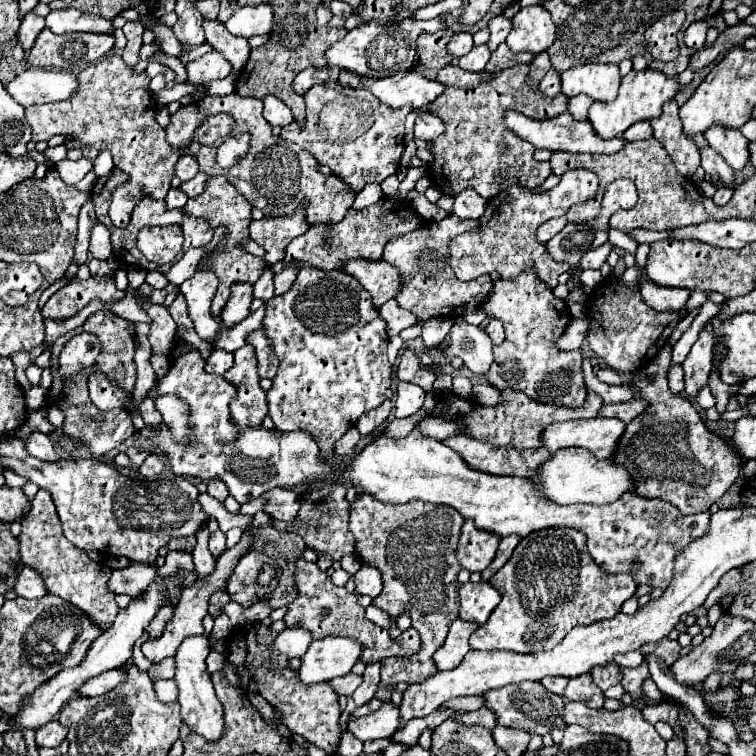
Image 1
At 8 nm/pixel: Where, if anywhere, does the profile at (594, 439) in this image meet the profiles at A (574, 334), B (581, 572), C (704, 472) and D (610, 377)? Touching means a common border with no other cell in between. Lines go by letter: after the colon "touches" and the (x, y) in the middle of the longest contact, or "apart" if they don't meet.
A: apart
B: apart
C: touches (617, 441)
D: apart

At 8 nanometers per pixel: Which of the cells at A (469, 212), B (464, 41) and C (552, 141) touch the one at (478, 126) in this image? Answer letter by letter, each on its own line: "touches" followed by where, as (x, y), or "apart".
A: touches (475, 190)
B: apart
C: touches (527, 116)

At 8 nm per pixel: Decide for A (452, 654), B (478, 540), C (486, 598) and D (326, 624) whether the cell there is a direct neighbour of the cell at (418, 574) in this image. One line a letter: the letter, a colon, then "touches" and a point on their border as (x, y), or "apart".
A: touches (442, 644)
B: touches (457, 543)
C: touches (458, 601)
D: touches (411, 655)

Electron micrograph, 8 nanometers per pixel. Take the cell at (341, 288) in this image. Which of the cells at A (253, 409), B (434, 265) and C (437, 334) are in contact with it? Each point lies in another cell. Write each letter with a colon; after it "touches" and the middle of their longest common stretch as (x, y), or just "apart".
A: touches (267, 402)
B: apart
C: apart

